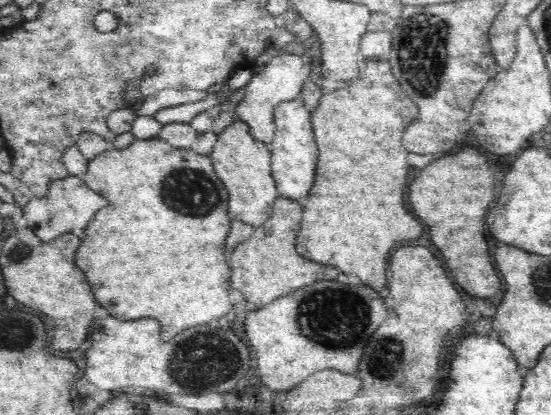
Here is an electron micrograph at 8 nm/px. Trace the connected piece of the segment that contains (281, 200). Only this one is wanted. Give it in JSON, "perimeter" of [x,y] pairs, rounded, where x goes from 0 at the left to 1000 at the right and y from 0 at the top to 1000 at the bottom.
{"perimeter":[[[505,472],[490,523],[492,528],[485,528],[481,537],[463,549],[448,581],[425,595],[416,614],[414,636],[421,653],[417,692],[437,704],[437,716],[448,720],[445,730],[456,725],[466,735],[485,735],[506,711],[521,711],[539,701],[543,692],[554,692],[586,672],[608,672],[615,663],[612,643],[593,643],[593,639],[579,639],[572,629],[550,624],[550,617],[535,605],[535,576],[550,523],[550,499],[539,484]]]}

